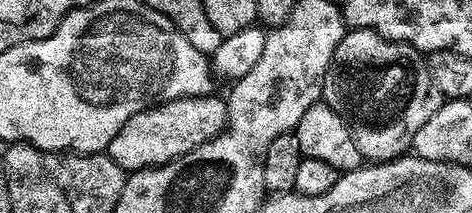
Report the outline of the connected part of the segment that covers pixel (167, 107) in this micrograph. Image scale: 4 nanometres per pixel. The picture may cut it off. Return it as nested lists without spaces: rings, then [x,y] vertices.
[[[198,96],[195,98],[174,98],[171,102],[161,102],[158,106],[149,106],[127,121],[125,128],[113,136],[113,140],[105,151],[108,158],[118,164],[125,172],[148,170],[151,166],[164,166],[169,160],[177,156],[185,156],[185,152],[193,152],[201,144],[223,130],[227,124],[227,104],[222,97]]]

